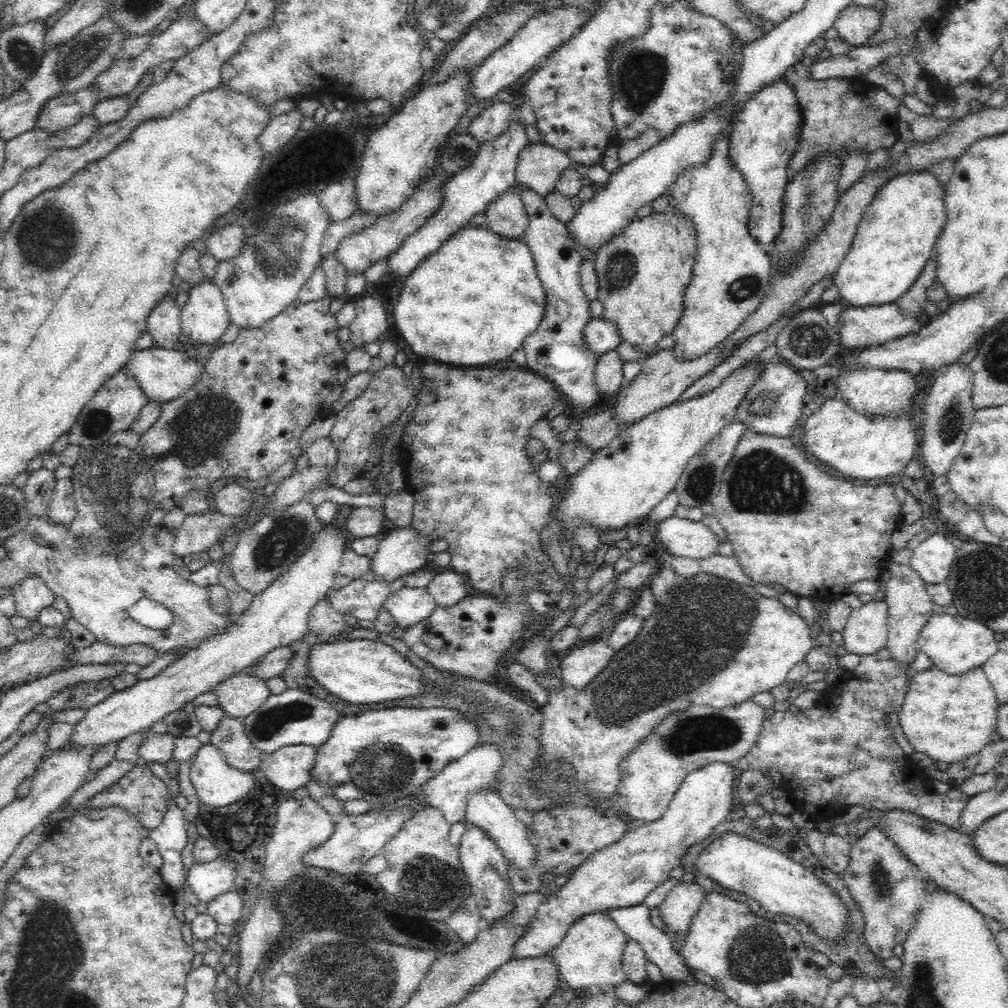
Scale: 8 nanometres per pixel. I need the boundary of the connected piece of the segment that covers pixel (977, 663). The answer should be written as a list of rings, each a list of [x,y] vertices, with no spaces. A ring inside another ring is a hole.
[[[936,612],[921,628],[918,645],[921,652],[930,657],[932,666],[946,674],[956,675],[977,667],[982,668],[992,656],[1000,652],[1000,642],[996,640],[994,633],[994,630],[980,621],[964,618],[960,614]]]

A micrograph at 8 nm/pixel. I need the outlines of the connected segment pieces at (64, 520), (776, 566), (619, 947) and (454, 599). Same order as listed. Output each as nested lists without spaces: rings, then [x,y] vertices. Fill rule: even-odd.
[[[70,478],[58,479],[52,495],[47,516],[52,523],[69,525],[77,515],[77,504]]]
[[[748,425],[736,442],[734,454],[732,454],[730,462],[726,464],[722,473],[719,492],[711,500],[711,504],[714,507],[714,517],[722,525],[724,532],[726,532],[726,540],[734,549],[732,558],[740,565],[744,576],[748,576],[755,584],[767,586],[770,583],[770,585],[784,586],[788,592],[794,593],[798,598],[812,598],[816,601],[828,600],[832,602],[833,599],[842,596],[851,584],[860,580],[878,581],[884,571],[885,563],[893,552],[890,544],[892,532],[900,528],[901,520],[901,507],[894,495],[894,489],[890,486],[861,485],[828,474],[820,467],[809,462],[804,453],[800,452],[789,438],[758,434]]]
[[[592,913],[576,920],[560,944],[549,954],[558,969],[559,977],[566,981],[570,989],[586,991],[592,986],[616,988],[620,983],[628,981],[621,961],[627,939],[622,929],[608,915]]]
[[[442,572],[428,584],[428,593],[437,606],[451,607],[470,594],[467,578],[458,572]]]

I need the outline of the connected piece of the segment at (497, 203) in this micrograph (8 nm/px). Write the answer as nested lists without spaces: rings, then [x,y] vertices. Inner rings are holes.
[[[515,188],[500,194],[483,211],[488,221],[488,229],[509,239],[523,239],[529,224],[525,205]]]

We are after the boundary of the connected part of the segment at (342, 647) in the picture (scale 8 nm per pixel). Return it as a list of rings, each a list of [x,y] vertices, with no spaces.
[[[367,638],[338,639],[334,642],[321,642],[311,647],[307,657],[308,675],[322,689],[354,704],[370,704],[370,702],[386,702],[416,696],[424,692],[432,694],[448,694],[448,687],[438,682],[434,688],[424,681],[420,669],[414,667],[388,644]]]

